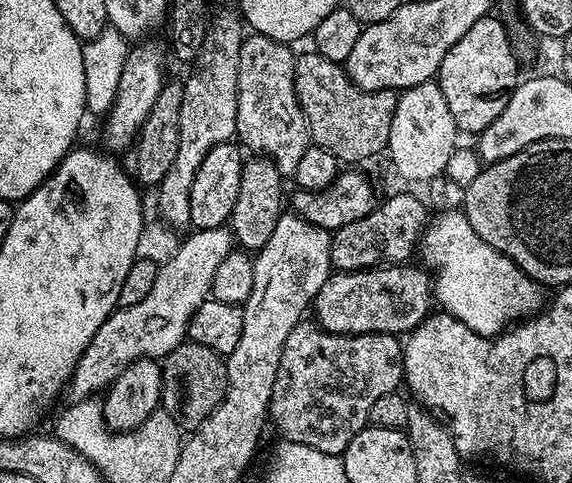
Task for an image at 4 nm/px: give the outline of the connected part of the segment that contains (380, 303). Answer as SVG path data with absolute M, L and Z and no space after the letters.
M412 263L386 265L375 269L355 269L352 273L333 271L328 274L322 291L318 291L314 302L315 324L328 333L395 333L407 335L417 329L429 316L434 305L433 278L423 267L415 269Z

